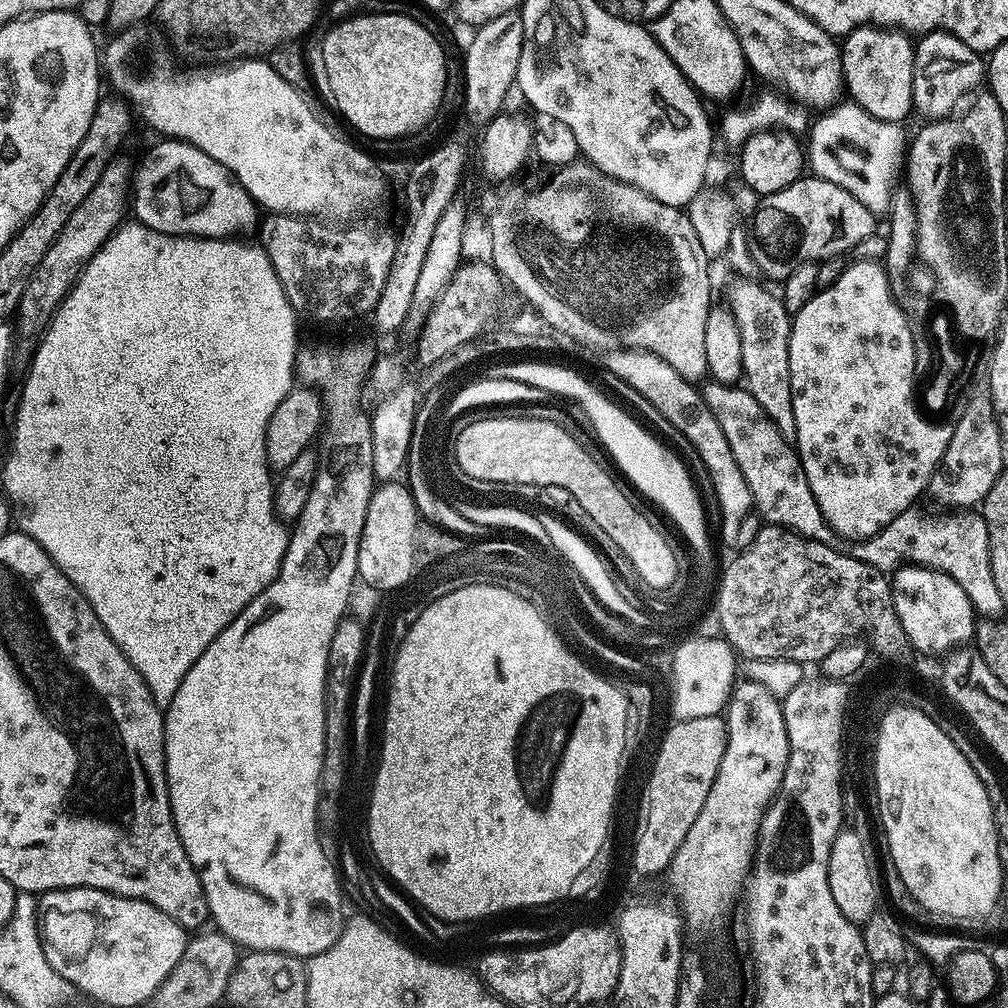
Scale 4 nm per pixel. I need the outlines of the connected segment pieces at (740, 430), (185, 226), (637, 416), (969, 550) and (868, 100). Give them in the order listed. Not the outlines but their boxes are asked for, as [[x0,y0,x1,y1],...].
[[702,382,833,541],[130,138,256,238],[598,370,722,542],[904,514,996,606],[842,31,915,123]]

